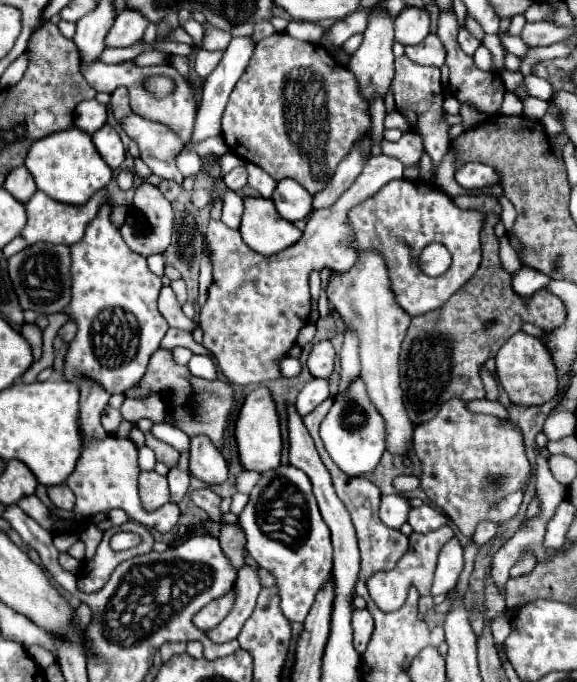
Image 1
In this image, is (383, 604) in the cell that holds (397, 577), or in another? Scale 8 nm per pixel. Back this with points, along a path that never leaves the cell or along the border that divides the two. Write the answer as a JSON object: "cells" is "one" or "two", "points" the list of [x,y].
{"cells":"one","points":[[388,581]]}

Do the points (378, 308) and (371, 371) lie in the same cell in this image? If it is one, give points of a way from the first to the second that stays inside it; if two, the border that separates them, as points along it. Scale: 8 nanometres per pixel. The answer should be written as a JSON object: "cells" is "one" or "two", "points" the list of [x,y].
{"cells":"one","points":[[380,346]]}

